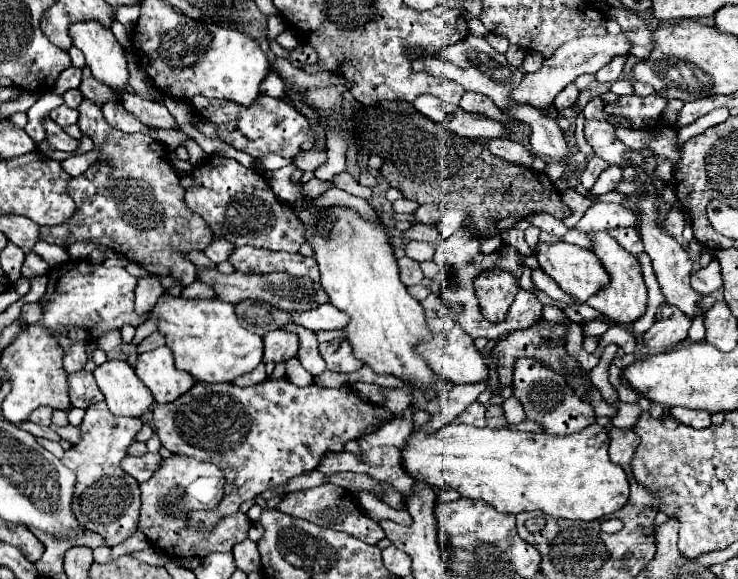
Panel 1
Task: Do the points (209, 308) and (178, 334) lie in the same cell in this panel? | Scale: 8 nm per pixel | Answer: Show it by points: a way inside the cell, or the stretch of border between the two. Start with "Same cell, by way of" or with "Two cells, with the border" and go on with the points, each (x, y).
Same cell, by way of (197, 308)

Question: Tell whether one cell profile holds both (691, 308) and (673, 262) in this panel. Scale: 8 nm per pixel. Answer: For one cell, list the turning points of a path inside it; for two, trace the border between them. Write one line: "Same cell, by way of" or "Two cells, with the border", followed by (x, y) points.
Same cell, by way of (679, 300)

